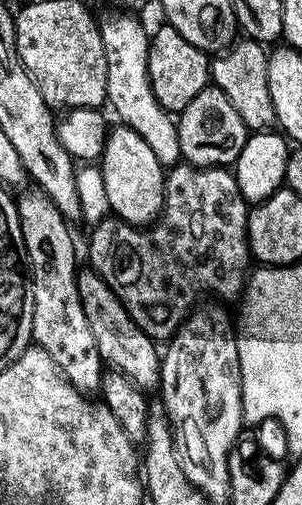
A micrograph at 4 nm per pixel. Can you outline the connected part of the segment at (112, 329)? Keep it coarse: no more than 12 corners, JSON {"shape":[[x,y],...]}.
{"shape":[[76,275],[103,362],[143,391],[161,384],[155,340],[101,276]]}

